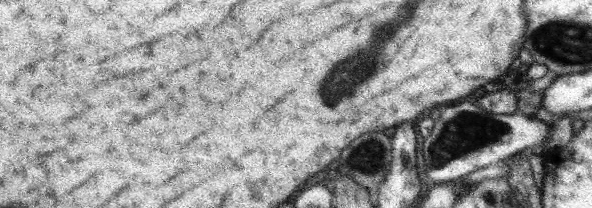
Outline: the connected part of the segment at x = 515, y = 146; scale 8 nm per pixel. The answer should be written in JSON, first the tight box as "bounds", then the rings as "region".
{"bounds":[422,102,552,184],"region":[[[460,102],[440,108],[440,117],[433,121],[433,127],[422,143],[422,157],[425,175],[434,184],[442,184],[461,179],[462,175],[472,173],[489,163],[506,161],[512,155],[528,152],[532,145],[541,145],[541,156],[550,152],[544,145],[552,124],[546,125],[538,119],[514,112],[511,115],[489,113],[477,103]]]}

